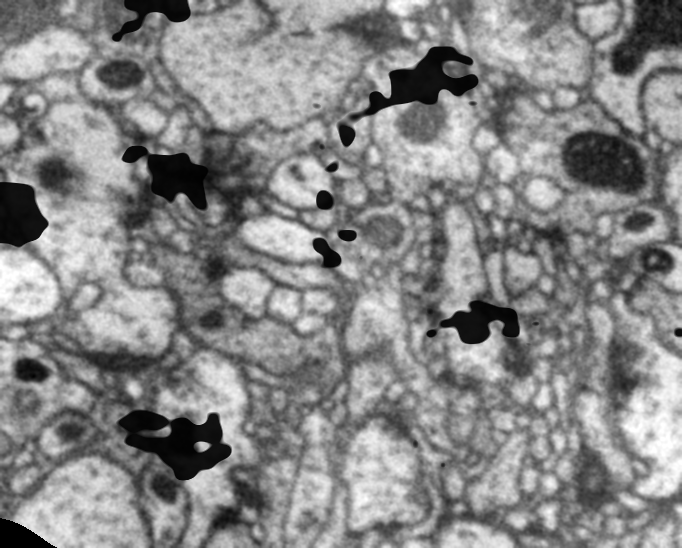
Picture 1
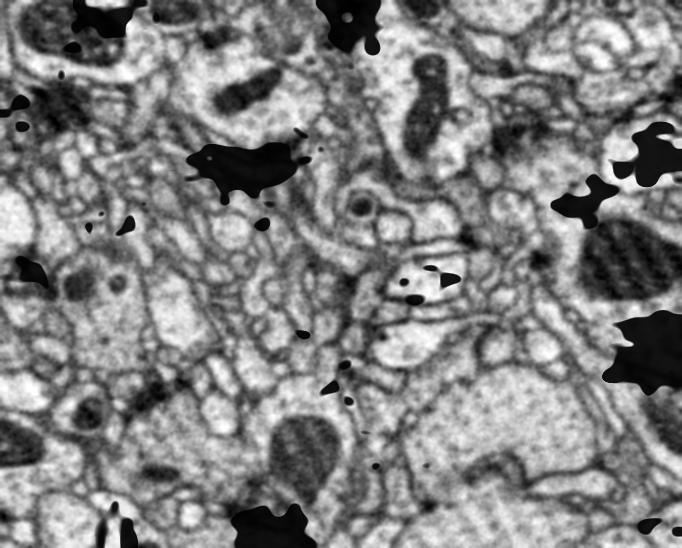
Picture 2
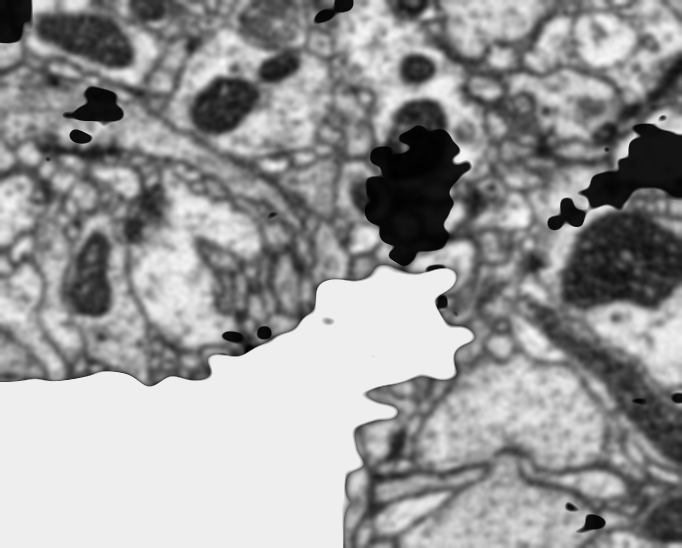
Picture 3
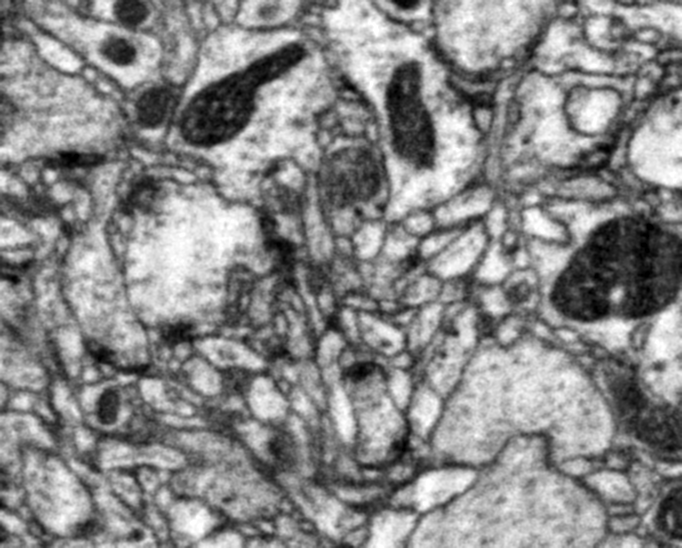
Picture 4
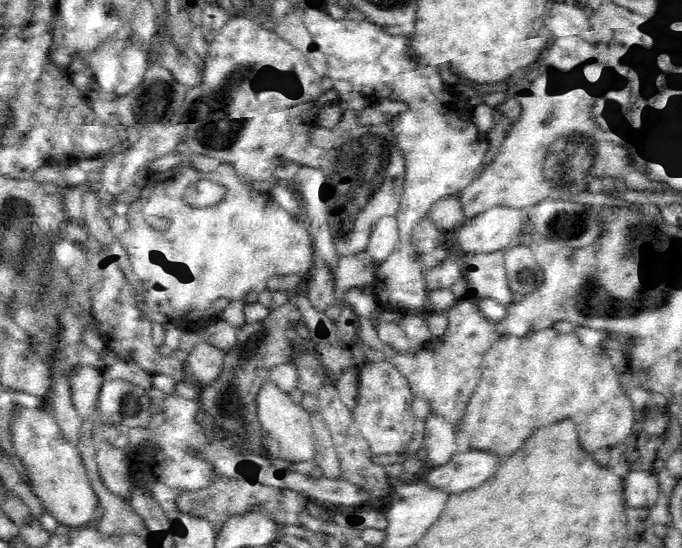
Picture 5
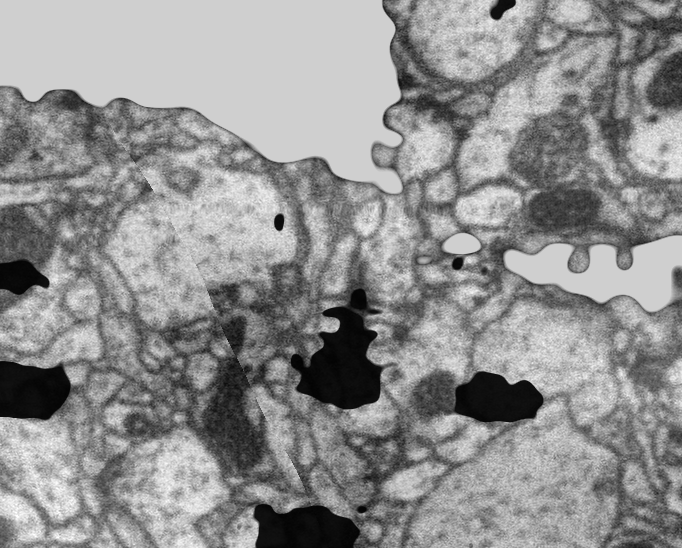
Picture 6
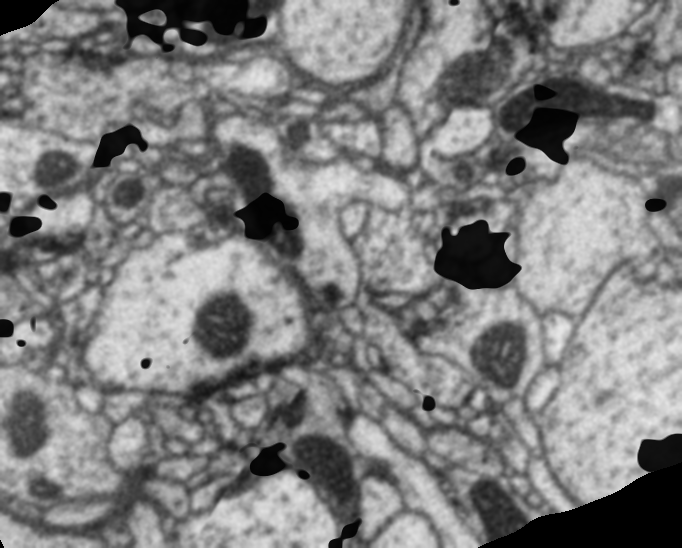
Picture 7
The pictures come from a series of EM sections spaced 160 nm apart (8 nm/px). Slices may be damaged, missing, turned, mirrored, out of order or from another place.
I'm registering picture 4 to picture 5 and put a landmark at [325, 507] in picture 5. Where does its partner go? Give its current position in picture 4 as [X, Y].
[314, 509]

